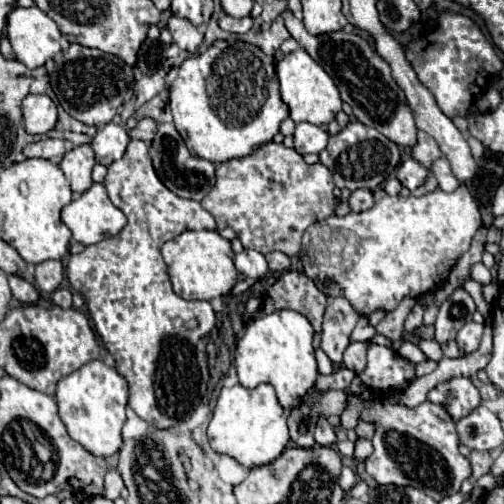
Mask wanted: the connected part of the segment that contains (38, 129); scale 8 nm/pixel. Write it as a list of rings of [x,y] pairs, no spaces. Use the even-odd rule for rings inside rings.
[[[28,95],[22,101],[24,129],[30,135],[44,135],[56,125],[56,105],[48,95]]]

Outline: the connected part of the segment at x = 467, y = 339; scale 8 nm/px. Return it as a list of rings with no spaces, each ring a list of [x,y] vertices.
[[[476,321],[466,323],[466,325],[458,331],[458,335],[456,335],[458,347],[460,347],[464,353],[472,353],[472,351],[480,345],[482,331],[484,331],[484,325],[482,325],[482,323],[476,323]]]

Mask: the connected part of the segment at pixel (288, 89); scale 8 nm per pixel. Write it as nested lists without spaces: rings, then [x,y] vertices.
[[[296,49],[294,53],[284,55],[276,65],[276,73],[280,79],[282,101],[288,105],[290,119],[294,123],[308,121],[314,125],[324,125],[330,123],[342,109],[342,99],[332,77],[304,49]]]

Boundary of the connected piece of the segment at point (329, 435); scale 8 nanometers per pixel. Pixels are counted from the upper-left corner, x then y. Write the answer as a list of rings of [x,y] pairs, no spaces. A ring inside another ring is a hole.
[[[320,417],[320,419],[316,421],[314,439],[316,439],[316,443],[318,443],[318,445],[326,445],[326,447],[330,447],[330,445],[334,445],[334,443],[336,443],[334,429],[332,429],[332,425],[328,423],[328,419],[326,419],[326,417]]]

